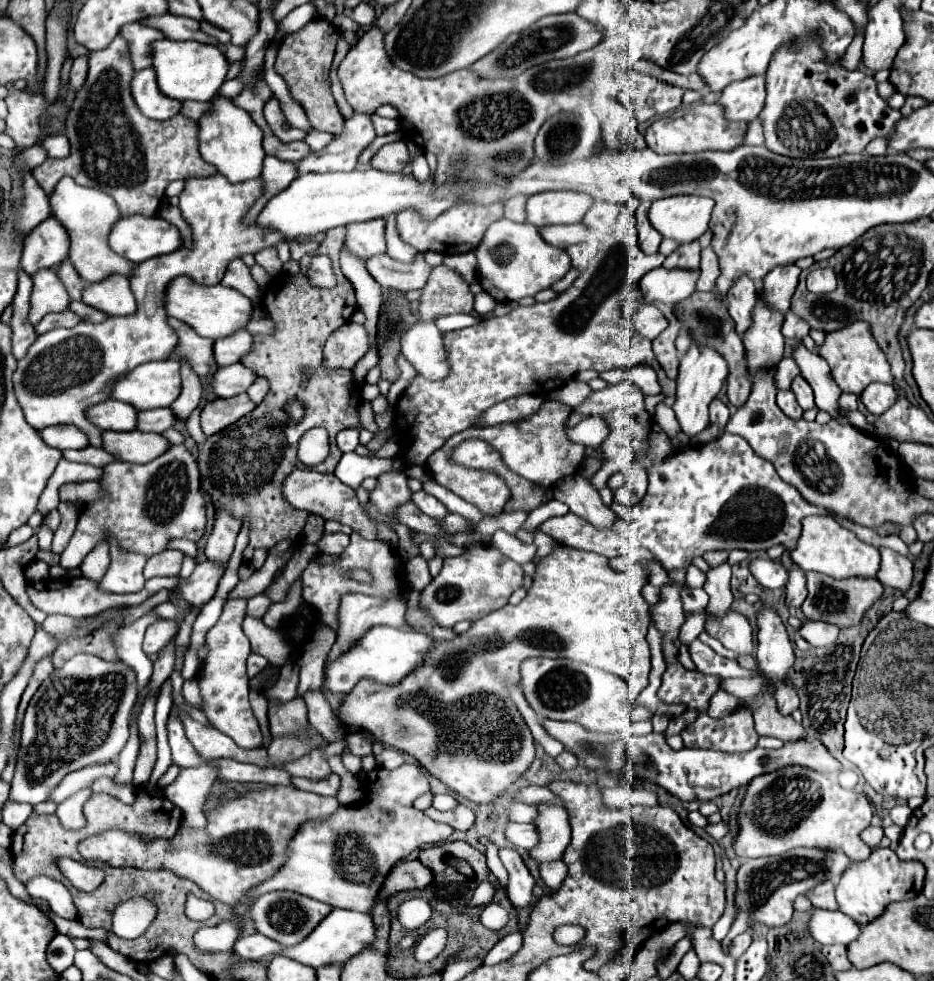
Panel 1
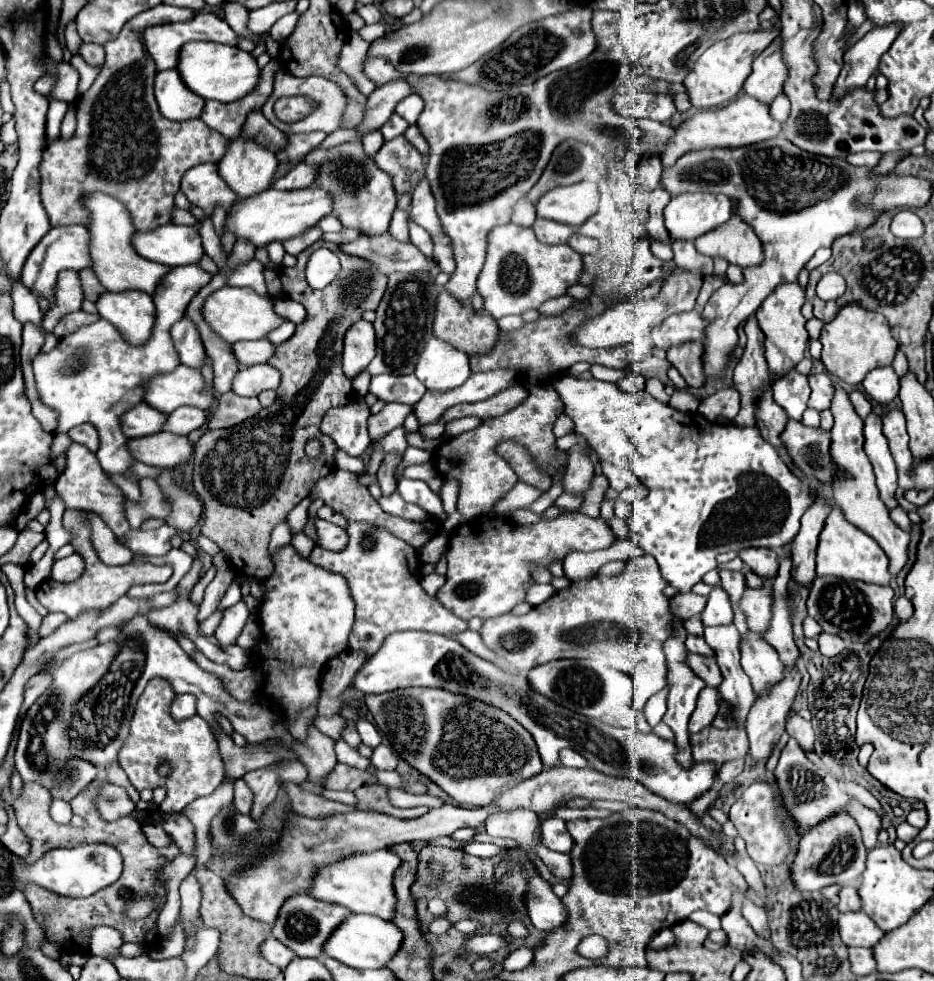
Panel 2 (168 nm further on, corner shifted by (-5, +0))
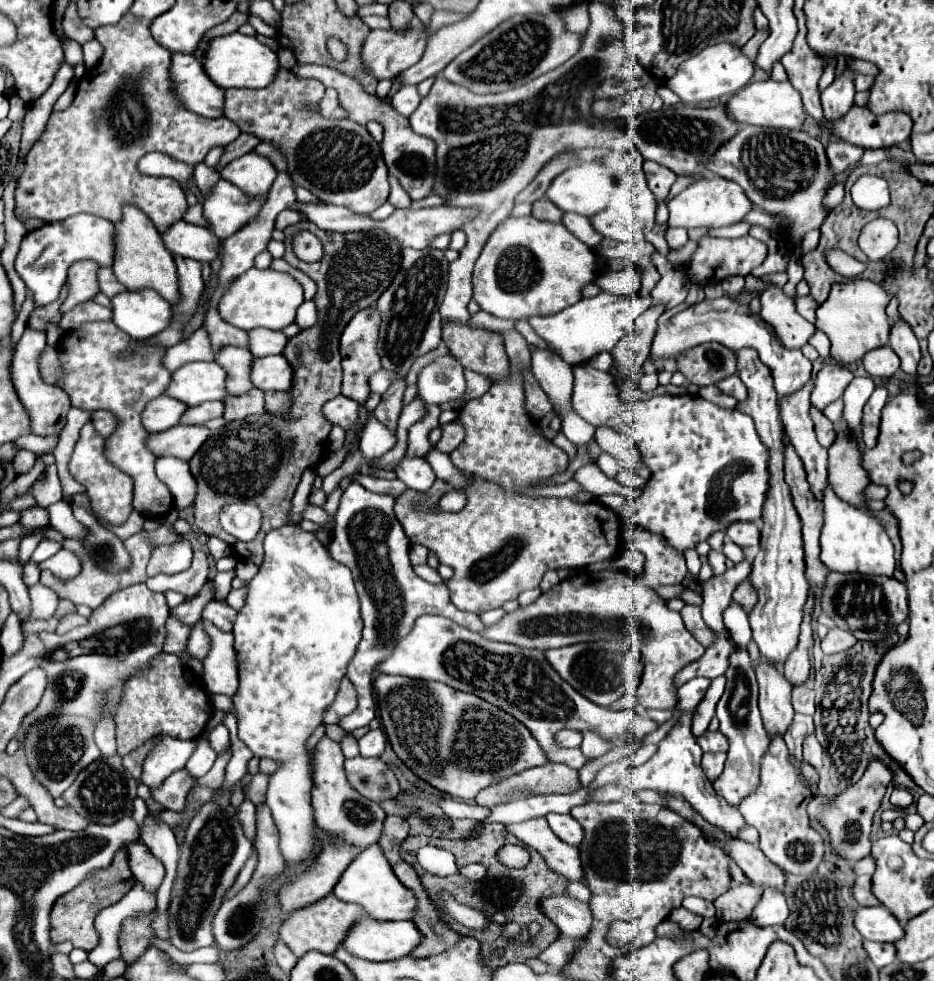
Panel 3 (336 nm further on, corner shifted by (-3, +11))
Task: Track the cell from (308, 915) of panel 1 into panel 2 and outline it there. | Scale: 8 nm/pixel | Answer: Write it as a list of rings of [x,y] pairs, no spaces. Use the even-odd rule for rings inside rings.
[[[296,894],[294,898],[288,898],[288,902],[284,902],[284,906],[280,908],[280,914],[272,926],[272,936],[278,938],[290,950],[294,950],[296,956],[318,958],[322,952],[322,944],[346,916],[350,916],[350,910],[344,906],[314,900],[308,894]]]

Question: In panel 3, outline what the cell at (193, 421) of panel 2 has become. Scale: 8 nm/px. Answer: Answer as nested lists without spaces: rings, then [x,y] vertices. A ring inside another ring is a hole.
[[[210,401],[210,403],[202,403],[198,407],[190,407],[184,417],[182,423],[184,425],[204,425],[210,419],[222,417],[224,411],[224,401]]]

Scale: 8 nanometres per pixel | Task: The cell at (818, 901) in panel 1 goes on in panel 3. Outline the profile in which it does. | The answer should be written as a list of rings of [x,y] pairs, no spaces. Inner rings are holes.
[[[860,875],[860,877],[856,879],[854,895],[856,895],[856,899],[858,899],[860,905],[868,905],[868,907],[878,905],[878,901],[876,901],[876,897],[874,897],[874,893],[872,893],[872,877],[870,877],[870,875]]]

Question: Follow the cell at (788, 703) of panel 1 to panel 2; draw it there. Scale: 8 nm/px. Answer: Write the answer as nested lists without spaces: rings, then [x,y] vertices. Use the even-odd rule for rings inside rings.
[[[790,712],[786,716],[786,734],[796,738],[804,750],[812,748],[812,744],[814,744],[814,732],[812,732],[810,722],[800,718],[800,714],[796,714],[796,712]]]

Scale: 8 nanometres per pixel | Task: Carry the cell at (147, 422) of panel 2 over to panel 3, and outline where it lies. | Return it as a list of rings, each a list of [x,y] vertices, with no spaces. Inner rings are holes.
[[[162,395],[146,405],[146,409],[142,413],[142,423],[146,425],[146,429],[150,433],[166,431],[180,423],[180,417],[184,415],[186,409],[188,409],[186,403]]]

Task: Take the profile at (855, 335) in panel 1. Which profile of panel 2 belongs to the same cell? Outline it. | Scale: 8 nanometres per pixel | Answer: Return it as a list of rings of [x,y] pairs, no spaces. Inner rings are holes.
[[[846,304],[832,322],[824,324],[820,342],[822,342],[820,360],[824,362],[826,370],[852,386],[858,386],[870,370],[892,366],[894,356],[898,352],[898,344],[890,334],[888,320],[878,312],[860,308],[858,304]]]

